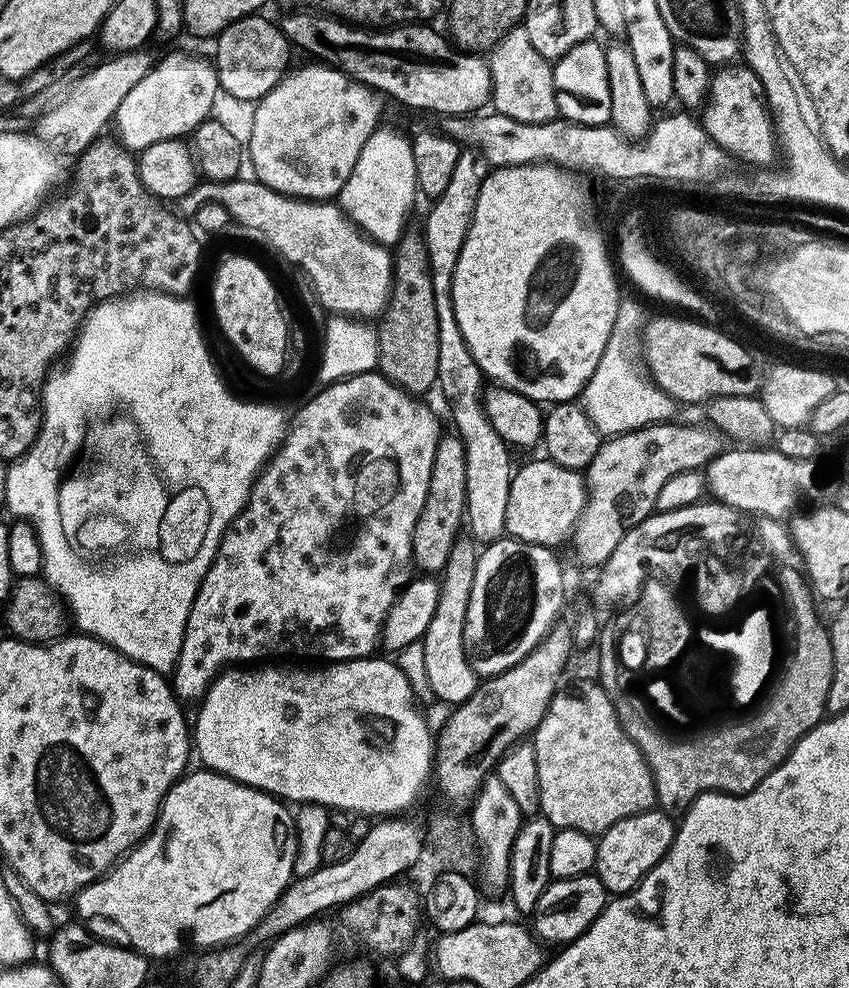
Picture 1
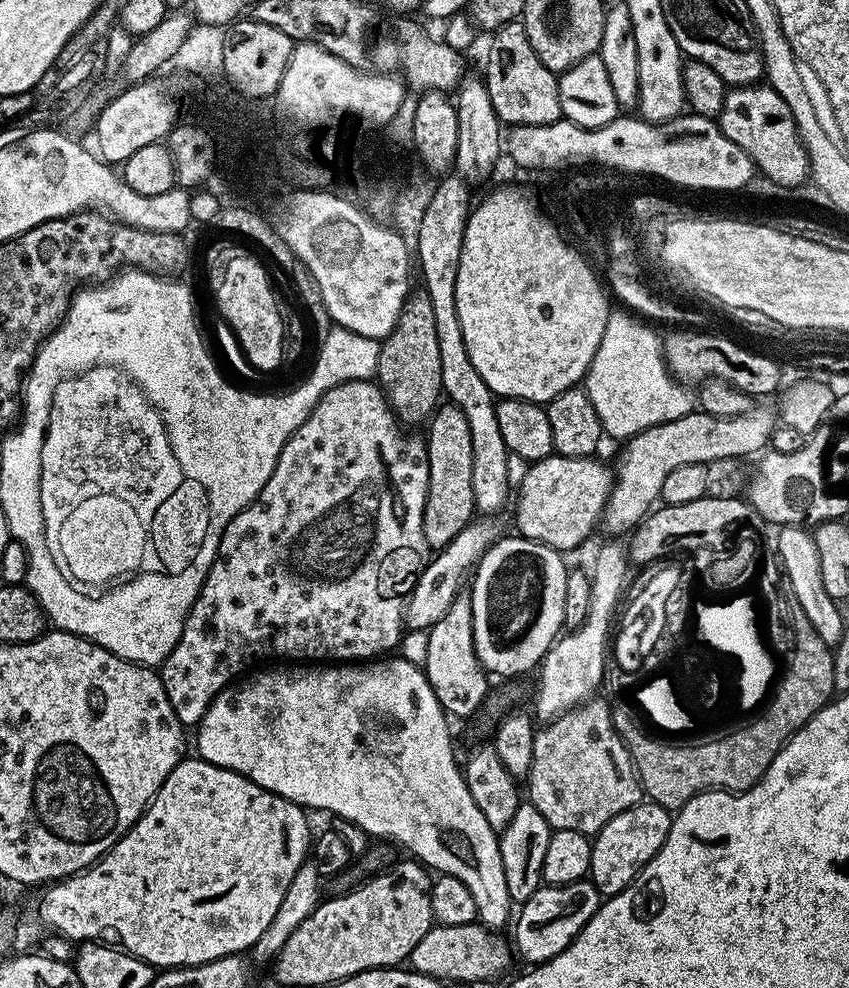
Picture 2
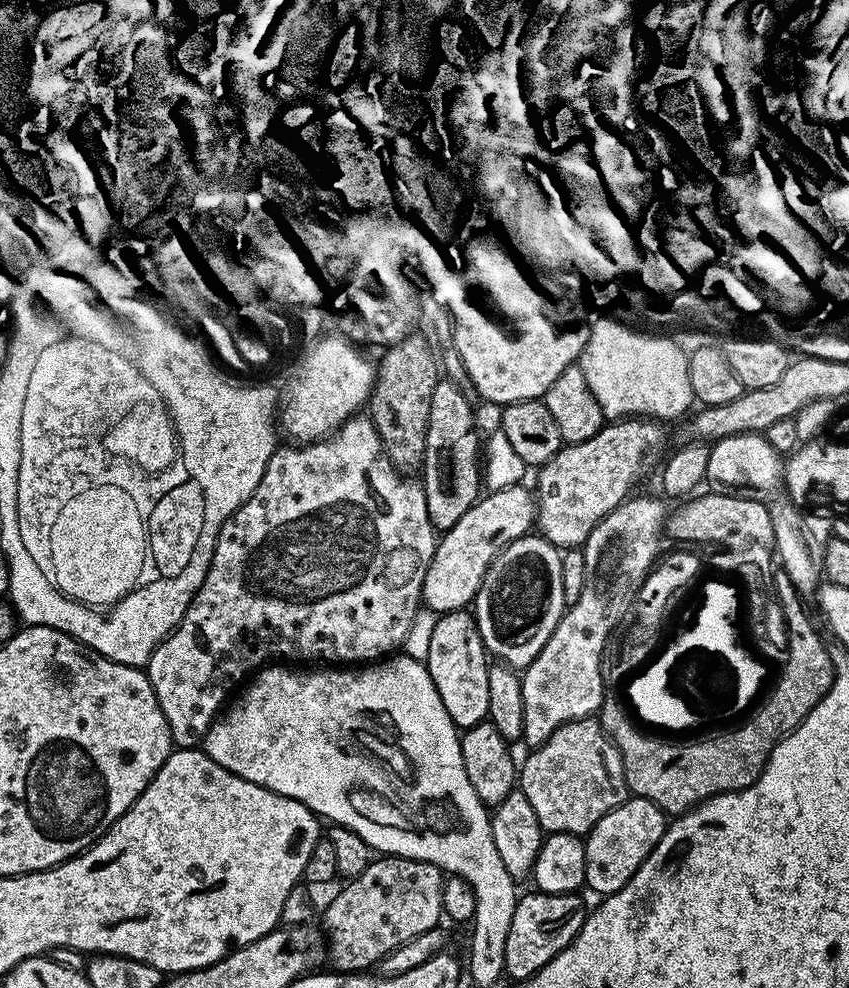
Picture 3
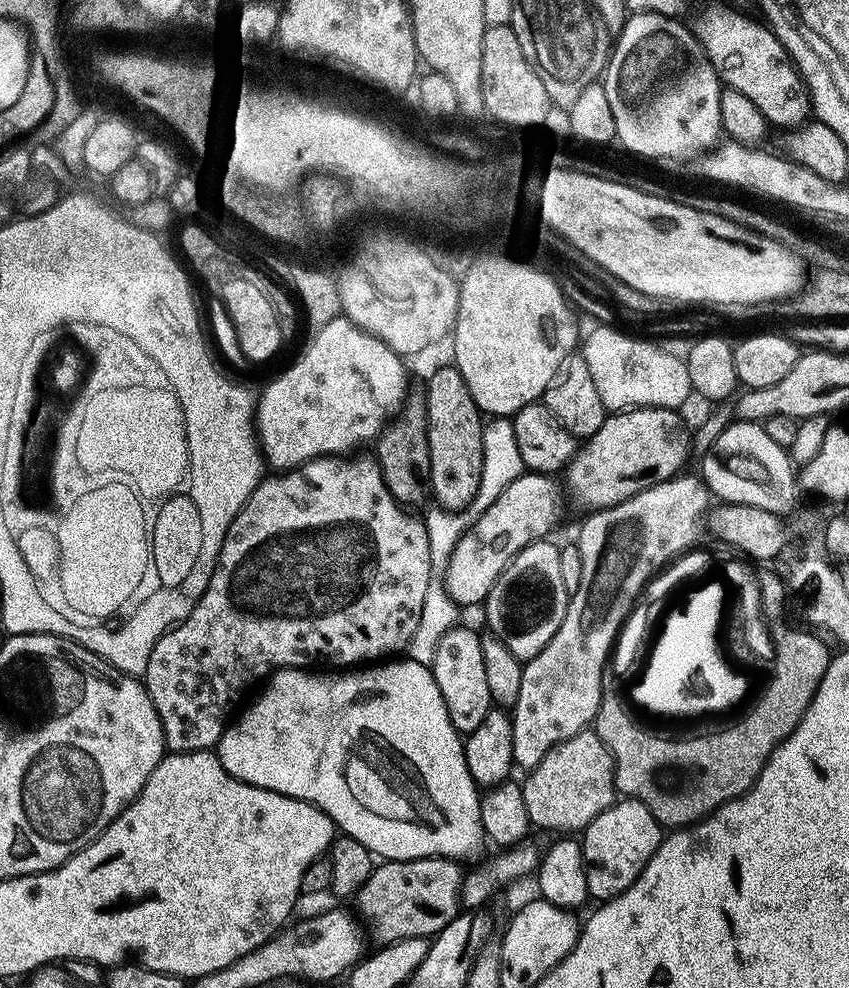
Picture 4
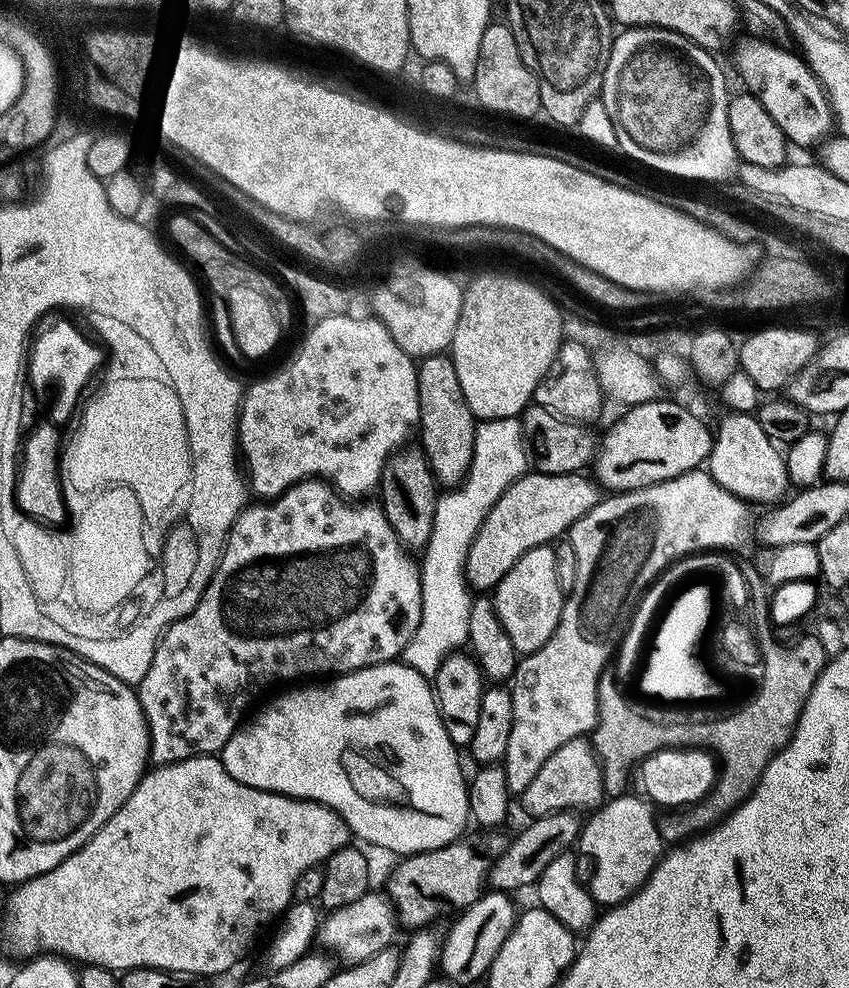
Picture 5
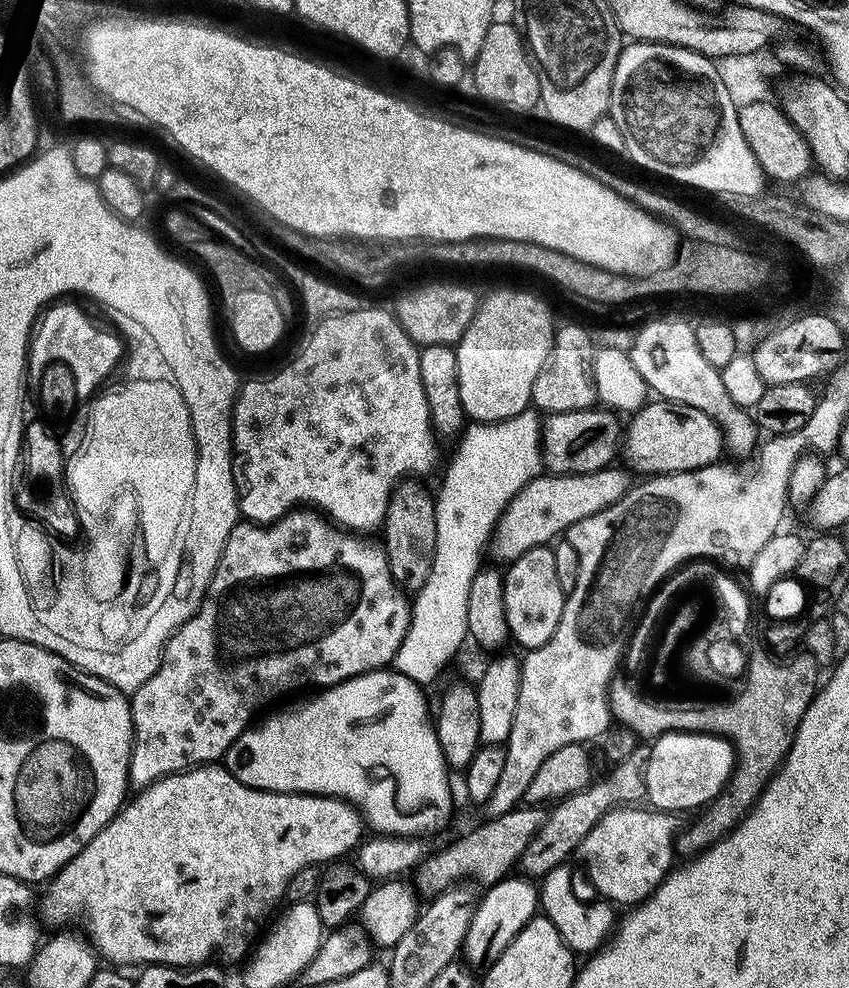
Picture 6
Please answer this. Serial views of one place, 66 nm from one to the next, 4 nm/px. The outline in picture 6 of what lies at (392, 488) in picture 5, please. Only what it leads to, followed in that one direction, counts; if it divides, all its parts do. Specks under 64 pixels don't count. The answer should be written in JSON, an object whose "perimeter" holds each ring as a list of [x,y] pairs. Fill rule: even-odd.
{"perimeter":[[[400,482],[395,485],[388,509],[384,515],[382,546],[388,553],[388,565],[392,577],[405,593],[415,594],[426,582],[434,561],[435,508],[433,497],[418,482]],[[408,483],[408,484],[404,484]]]}

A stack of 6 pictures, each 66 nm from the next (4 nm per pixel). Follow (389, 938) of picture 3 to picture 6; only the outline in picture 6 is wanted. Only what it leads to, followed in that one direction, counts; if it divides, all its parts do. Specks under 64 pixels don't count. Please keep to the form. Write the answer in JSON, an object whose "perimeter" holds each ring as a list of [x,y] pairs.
{"perimeter":[[[517,806],[506,814],[485,819],[481,828],[440,848],[436,853],[425,855],[414,869],[414,888],[421,897],[431,898],[445,892],[457,882],[475,882],[491,886],[509,875],[511,868],[520,863],[520,856],[543,826],[546,812],[540,806]]]}

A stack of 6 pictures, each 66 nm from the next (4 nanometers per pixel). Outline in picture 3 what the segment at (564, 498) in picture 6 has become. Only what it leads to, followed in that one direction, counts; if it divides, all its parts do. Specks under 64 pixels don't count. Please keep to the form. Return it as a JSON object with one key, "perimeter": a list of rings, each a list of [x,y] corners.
{"perimeter":[[[519,483],[481,495],[476,504],[470,506],[470,510],[466,510],[466,514],[462,514],[462,518],[458,518],[458,522],[454,522],[454,526],[450,526],[450,530],[439,537],[436,553],[426,570],[424,579],[422,604],[425,609],[435,614],[467,609],[475,601],[484,581],[484,575],[490,570],[491,564],[498,558],[500,552],[516,539],[522,539],[533,531],[536,523],[536,501],[533,493],[529,489],[527,492],[524,487],[523,483]]]}

